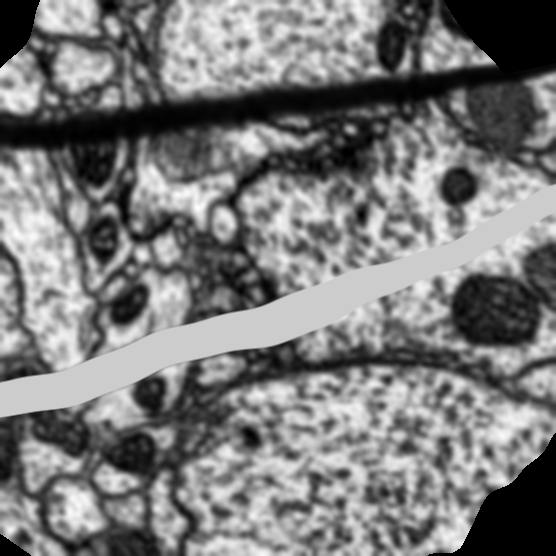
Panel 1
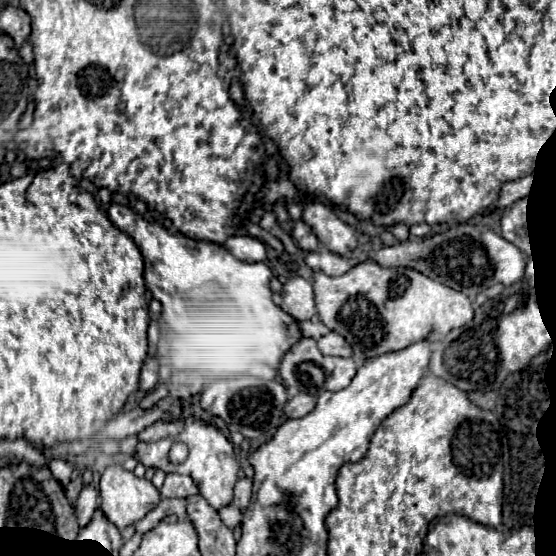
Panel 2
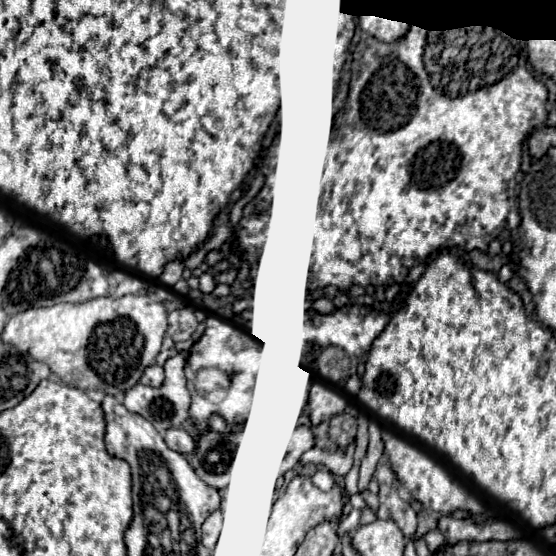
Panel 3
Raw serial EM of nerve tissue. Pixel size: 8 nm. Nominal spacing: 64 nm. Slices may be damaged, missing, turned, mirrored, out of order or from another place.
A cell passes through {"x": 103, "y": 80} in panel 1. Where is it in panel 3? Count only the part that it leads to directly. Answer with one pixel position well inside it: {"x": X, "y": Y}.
{"x": 381, "y": 545}

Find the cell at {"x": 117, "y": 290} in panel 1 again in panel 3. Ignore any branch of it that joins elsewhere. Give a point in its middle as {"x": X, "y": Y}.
{"x": 153, "y": 376}

